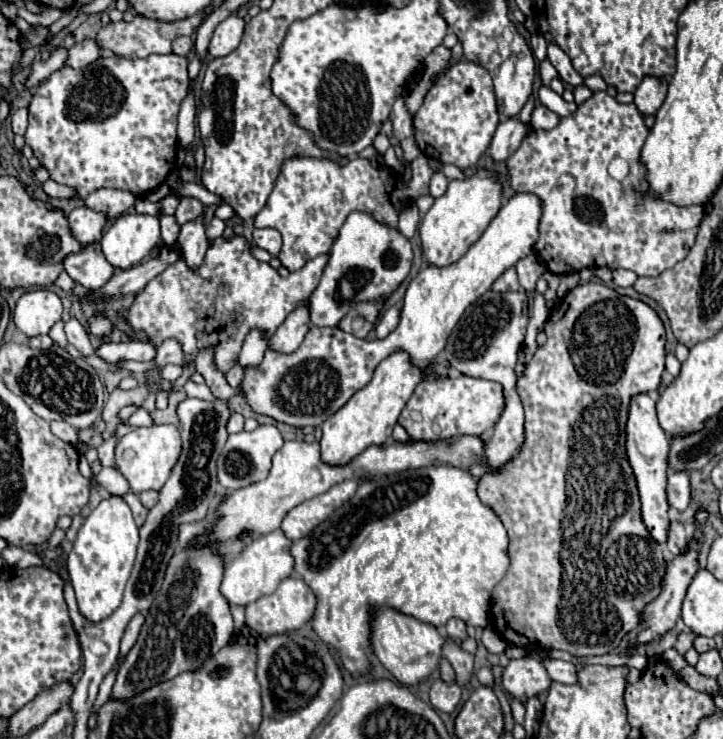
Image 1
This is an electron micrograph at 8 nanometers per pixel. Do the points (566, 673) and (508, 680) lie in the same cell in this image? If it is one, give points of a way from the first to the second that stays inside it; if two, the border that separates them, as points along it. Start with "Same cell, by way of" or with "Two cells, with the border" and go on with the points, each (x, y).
Two cells, with the border (541, 660), (541, 663), (543, 664), (543, 667), (545, 667), (545, 669), (547, 670), (549, 677), (551, 677), (552, 679), (552, 682)

